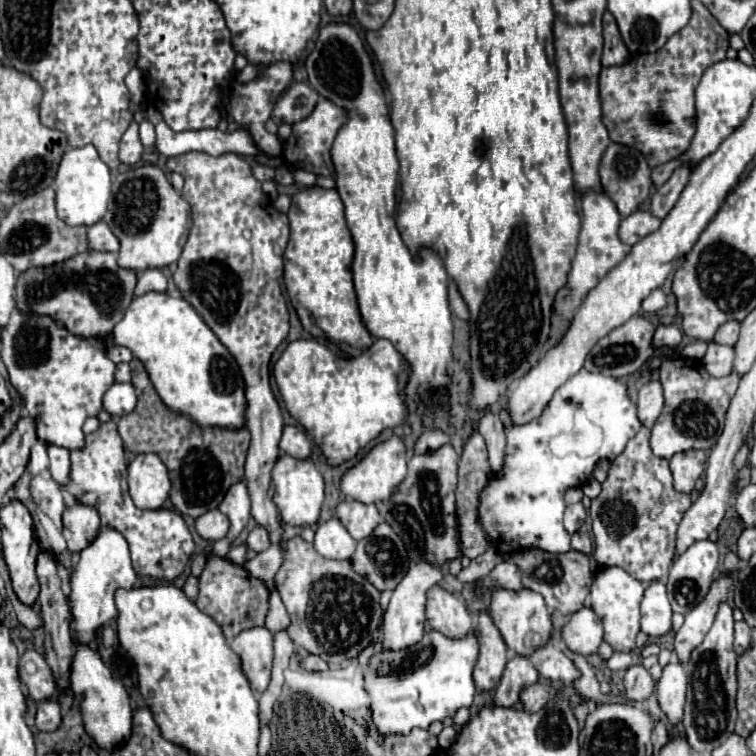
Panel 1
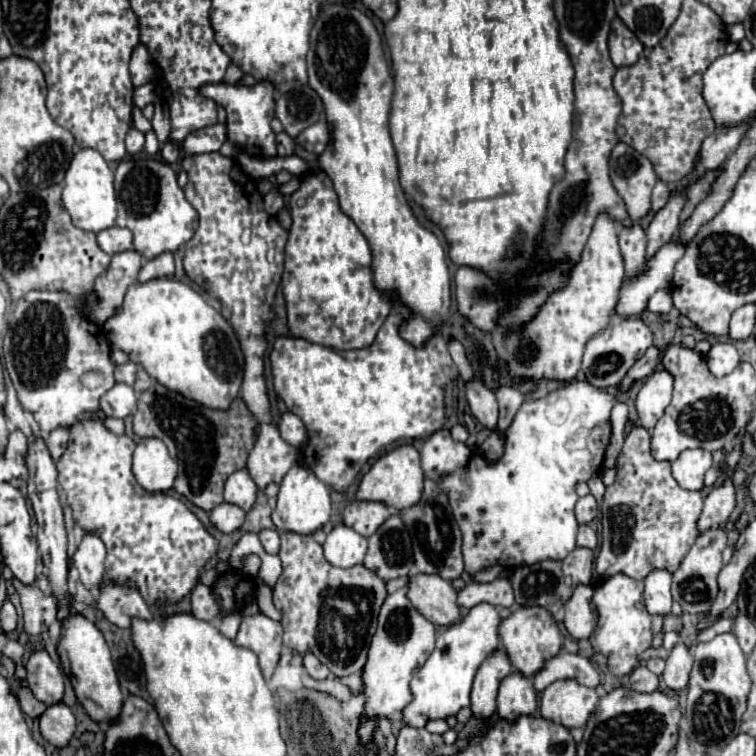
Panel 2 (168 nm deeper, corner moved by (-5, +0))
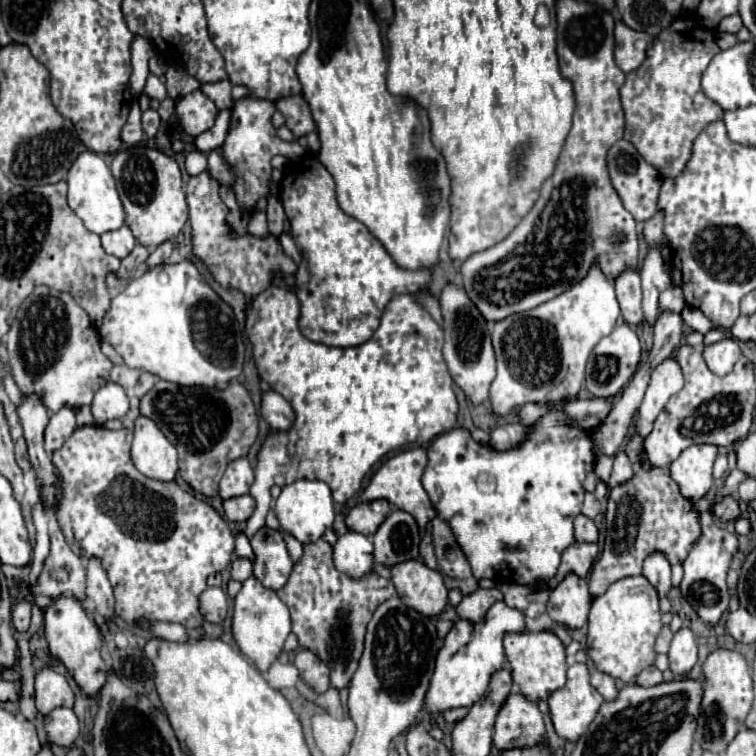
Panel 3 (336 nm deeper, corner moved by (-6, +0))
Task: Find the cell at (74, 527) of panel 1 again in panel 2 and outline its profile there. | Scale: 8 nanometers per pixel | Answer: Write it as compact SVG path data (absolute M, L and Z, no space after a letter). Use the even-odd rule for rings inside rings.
M89 530L83 534L81 544L77 546L77 552L73 554L73 566L79 572L81 582L89 588L95 590L105 576L105 546L103 540L97 536L95 530Z

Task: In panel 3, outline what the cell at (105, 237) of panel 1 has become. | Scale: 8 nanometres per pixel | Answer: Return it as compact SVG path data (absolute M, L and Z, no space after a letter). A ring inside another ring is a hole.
M122 226L118 230L102 234L102 246L108 254L112 254L116 258L126 258L132 252L132 248L136 246L136 240L132 236L132 230L128 226Z

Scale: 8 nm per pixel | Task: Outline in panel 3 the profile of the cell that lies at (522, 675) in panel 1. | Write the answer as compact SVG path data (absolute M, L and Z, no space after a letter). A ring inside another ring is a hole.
M510 694L498 712L492 744L498 752L514 750L514 748L532 748L532 746L544 746L546 744L546 728L544 728L544 716L538 710L538 704L526 700L522 694Z

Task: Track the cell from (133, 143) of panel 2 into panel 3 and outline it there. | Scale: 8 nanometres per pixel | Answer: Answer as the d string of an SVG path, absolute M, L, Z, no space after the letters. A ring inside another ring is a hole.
M134 104L132 110L130 110L130 116L128 116L128 122L124 124L124 130L122 130L122 142L128 144L128 146L134 146L134 144L144 140L144 130L142 130L140 114L142 112L140 112L138 104Z

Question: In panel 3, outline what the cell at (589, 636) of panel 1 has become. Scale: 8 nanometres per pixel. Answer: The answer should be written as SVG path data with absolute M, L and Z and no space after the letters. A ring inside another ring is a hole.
M566 574L566 578L560 582L560 586L556 586L556 590L552 590L552 598L548 600L548 616L554 622L564 624L568 628L582 628L588 620L590 604L592 604L592 598L588 592L588 582L576 574Z

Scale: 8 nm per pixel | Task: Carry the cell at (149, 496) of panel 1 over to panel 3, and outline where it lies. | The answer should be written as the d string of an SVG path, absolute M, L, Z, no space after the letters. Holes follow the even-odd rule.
M142 414L134 422L132 462L148 478L174 480L178 472L178 454L172 442L150 418Z

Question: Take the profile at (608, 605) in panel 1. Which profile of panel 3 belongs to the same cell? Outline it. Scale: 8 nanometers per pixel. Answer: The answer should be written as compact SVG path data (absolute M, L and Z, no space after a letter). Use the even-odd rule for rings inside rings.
M630 576L614 582L602 596L592 600L588 616L588 658L596 670L612 678L632 682L656 660L654 642L662 628L658 594L644 576Z

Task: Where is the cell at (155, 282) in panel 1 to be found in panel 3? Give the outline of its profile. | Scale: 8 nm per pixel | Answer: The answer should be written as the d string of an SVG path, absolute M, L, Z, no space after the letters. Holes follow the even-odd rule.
M162 242L162 244L158 244L158 246L152 250L150 258L146 260L148 268L162 264L162 262L164 262L164 260L166 260L170 254L172 254L172 242Z

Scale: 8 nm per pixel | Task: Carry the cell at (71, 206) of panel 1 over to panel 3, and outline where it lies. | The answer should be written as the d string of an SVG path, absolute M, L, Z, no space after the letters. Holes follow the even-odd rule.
M84 150L72 164L66 176L66 182L68 182L68 206L76 212L76 216L84 222L84 226L90 232L104 234L124 226L124 220L126 220L124 205L120 202L110 166L96 152Z

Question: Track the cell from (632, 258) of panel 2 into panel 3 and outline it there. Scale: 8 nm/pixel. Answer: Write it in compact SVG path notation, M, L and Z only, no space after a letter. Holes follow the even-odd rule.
M630 268L616 278L616 298L620 304L622 316L628 324L638 326L644 322L642 308L640 308L640 302L642 302L640 274L636 268Z

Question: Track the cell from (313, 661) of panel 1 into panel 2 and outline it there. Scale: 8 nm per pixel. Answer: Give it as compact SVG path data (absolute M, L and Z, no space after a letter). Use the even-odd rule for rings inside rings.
M307 653L303 657L303 665L315 680L323 680L329 676L329 668L322 664L316 656Z

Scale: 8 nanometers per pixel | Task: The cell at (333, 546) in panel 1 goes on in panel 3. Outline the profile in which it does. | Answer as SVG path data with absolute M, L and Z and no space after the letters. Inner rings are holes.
M346 532L334 544L334 564L350 578L362 578L374 570L372 540L358 532Z

